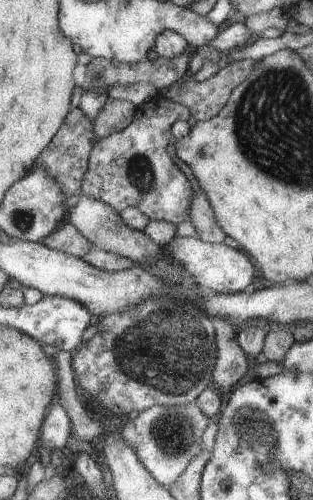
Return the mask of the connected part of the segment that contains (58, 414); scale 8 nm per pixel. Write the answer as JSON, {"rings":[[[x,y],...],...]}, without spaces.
{"rings":[[[55,402],[54,407],[49,409],[45,417],[44,429],[41,433],[42,447],[46,447],[51,453],[54,449],[60,449],[61,452],[68,445],[71,430],[73,429],[72,417],[59,402]]]}

